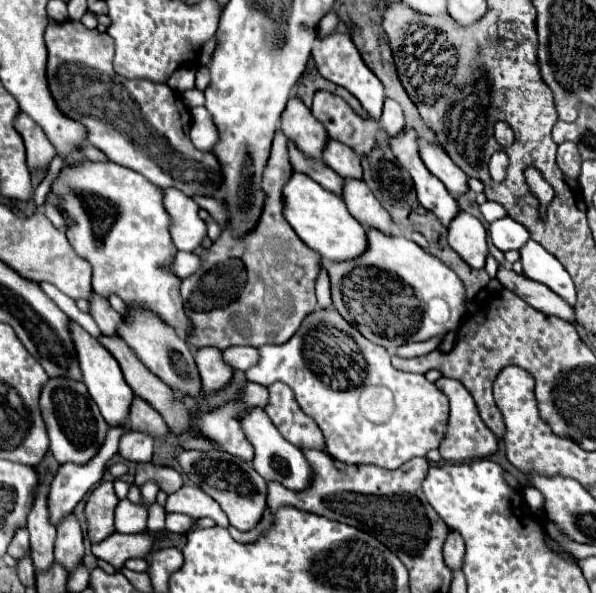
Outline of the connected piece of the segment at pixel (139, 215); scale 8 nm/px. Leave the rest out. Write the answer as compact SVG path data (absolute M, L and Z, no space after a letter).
M81 161L79 165L65 167L61 169L51 189L57 195L65 197L65 211L69 213L71 219L75 219L75 225L67 231L67 239L73 245L75 253L89 261L93 269L93 291L103 299L117 295L127 305L145 307L147 311L157 313L169 327L179 329L183 335L189 335L193 327L191 321L187 319L187 313L183 311L183 299L179 291L181 279L171 271L171 259L175 259L177 247L171 239L169 231L171 215L167 215L167 209L163 207L163 191L149 183L137 171L125 169L111 161L109 163Z

